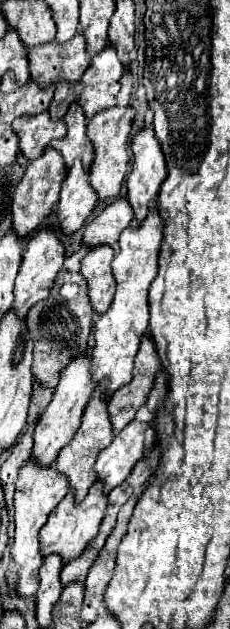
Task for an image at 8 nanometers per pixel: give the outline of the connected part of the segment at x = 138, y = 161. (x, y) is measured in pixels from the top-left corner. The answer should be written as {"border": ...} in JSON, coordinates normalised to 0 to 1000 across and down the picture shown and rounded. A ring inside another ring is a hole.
{"border":[[[617,202],[574,218],[574,243],[583,259],[548,297],[583,345],[600,355],[617,355],[643,339],[643,329],[687,310],[704,288],[722,285],[713,243],[696,240],[696,224],[678,221],[661,202]]]}

